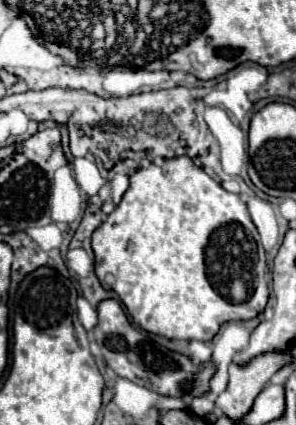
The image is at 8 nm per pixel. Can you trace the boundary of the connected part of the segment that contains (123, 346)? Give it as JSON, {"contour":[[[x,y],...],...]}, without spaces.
{"contour":[[[104,300],[98,304],[98,326],[94,328],[94,336],[108,366],[120,378],[126,378],[134,384],[142,384],[144,388],[150,388],[160,396],[174,396],[182,400],[192,400],[210,392],[210,380],[216,374],[216,366],[212,362],[196,364],[192,362],[192,358],[178,352],[170,352],[162,344],[152,342],[144,332],[136,330],[130,324],[116,300]]]}

